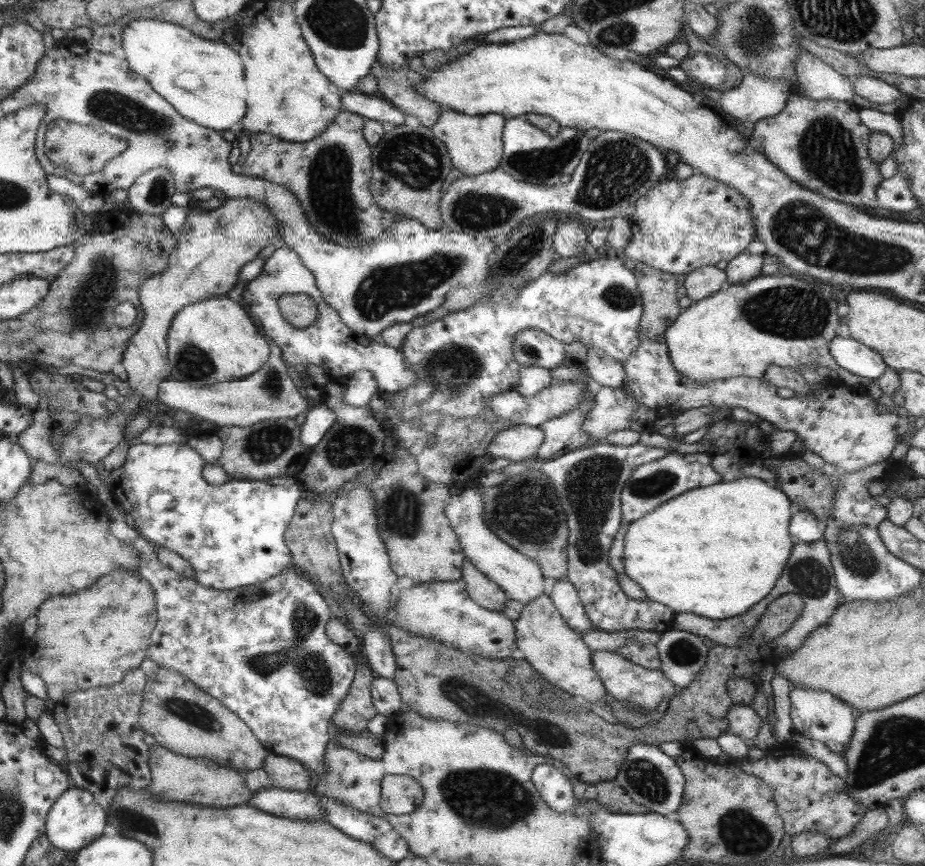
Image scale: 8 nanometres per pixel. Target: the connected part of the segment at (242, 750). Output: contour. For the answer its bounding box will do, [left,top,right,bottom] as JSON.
[140,668,270,773]

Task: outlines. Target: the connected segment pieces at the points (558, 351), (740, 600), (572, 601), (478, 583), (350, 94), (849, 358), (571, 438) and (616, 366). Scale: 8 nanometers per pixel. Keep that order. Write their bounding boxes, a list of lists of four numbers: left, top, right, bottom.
[[514,329,566,370],[626,478,797,620],[550,579,593,634],[462,555,508,614],[342,91,408,126],[829,321,889,381],[537,396,595,461],[582,348,625,388]]

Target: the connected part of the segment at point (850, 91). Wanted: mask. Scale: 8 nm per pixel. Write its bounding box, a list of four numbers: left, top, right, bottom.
[796,51,858,101]

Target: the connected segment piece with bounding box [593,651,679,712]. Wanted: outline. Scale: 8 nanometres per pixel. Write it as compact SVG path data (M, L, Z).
M593 651L593 664L601 680L605 682L609 699L614 699L622 704L638 705L646 711L654 711L664 700L679 694L679 689L664 676L661 670L648 670L642 666L631 663L622 655L614 651Z

